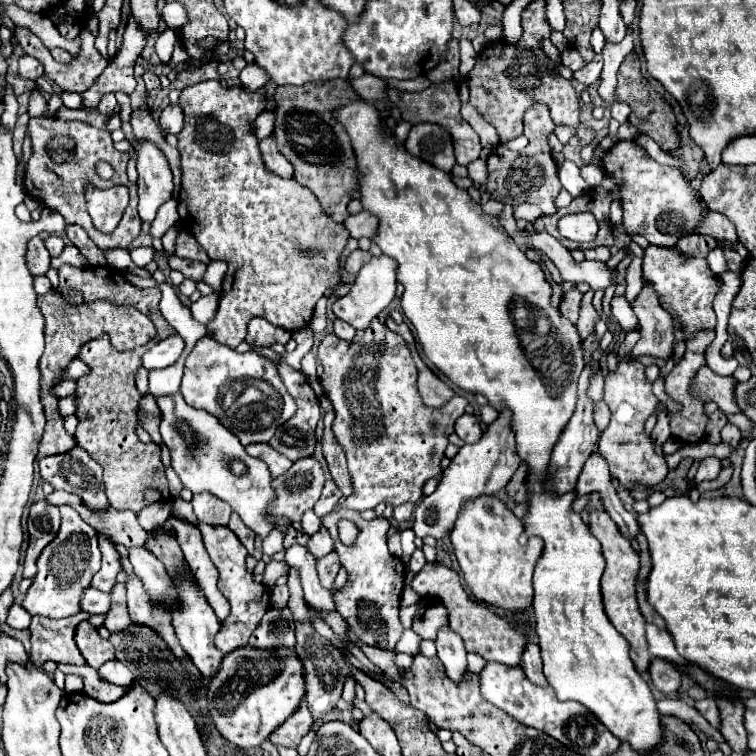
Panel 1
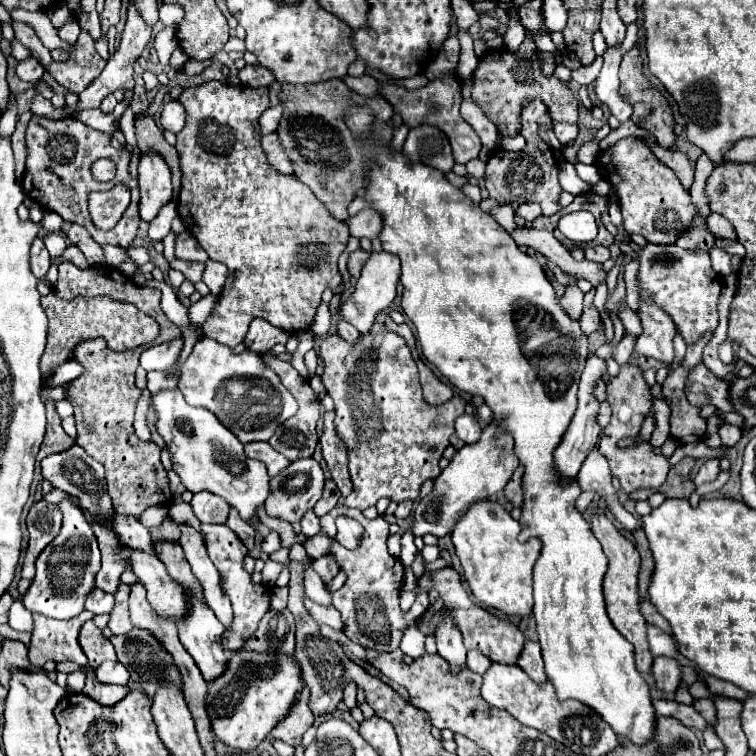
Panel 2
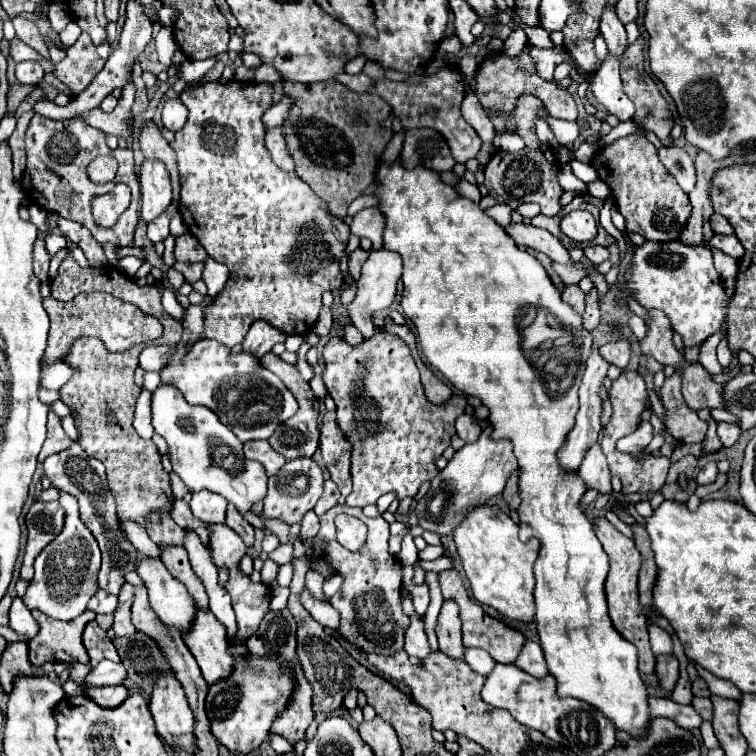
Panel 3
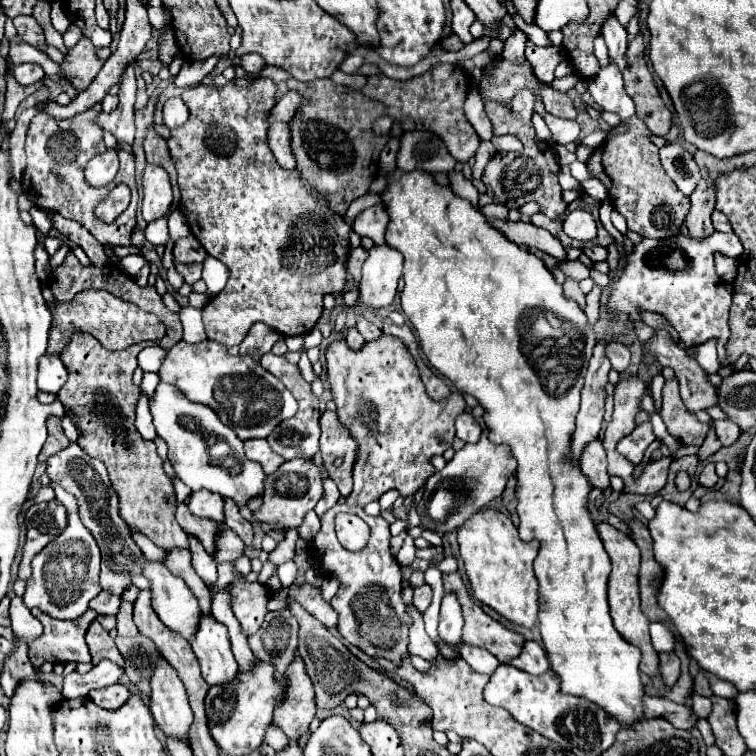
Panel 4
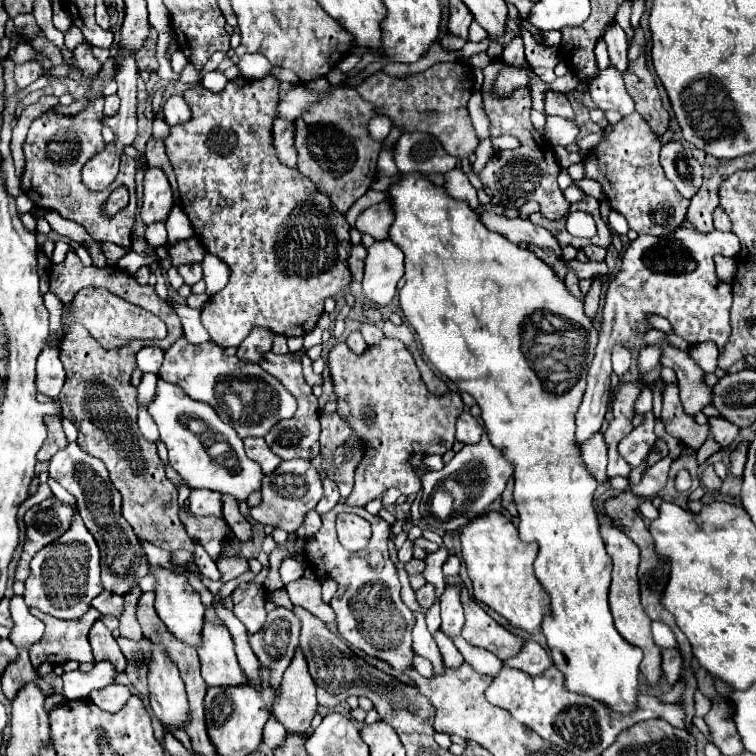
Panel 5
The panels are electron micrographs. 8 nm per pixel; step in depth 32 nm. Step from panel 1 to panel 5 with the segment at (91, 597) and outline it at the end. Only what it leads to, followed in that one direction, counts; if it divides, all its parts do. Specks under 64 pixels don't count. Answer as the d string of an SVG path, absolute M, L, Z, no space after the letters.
M104 590L100 596L96 596L96 598L92 600L92 608L96 608L96 610L102 612L102 614L120 616L120 612L122 612L122 602L124 602L124 600L122 600L120 596Z

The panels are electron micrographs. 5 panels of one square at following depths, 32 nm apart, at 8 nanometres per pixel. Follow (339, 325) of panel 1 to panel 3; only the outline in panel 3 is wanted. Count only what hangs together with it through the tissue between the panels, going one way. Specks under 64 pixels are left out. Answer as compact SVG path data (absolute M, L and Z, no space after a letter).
M342 324L342 338L344 338L348 344L356 346L356 344L360 344L362 334L360 334L352 324Z

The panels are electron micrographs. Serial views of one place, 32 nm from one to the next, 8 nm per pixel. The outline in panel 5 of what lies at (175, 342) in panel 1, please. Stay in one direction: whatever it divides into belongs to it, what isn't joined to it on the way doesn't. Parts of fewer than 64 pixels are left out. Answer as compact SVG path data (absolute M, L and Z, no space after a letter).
M146 346L136 354L136 364L142 372L158 374L162 360L164 360L164 350L158 346Z

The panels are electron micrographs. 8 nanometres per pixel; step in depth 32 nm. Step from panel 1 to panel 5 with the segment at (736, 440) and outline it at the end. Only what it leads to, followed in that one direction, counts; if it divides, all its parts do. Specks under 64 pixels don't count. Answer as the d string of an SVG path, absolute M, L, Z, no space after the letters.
M710 418L710 432L714 434L716 442L726 448L736 440L740 428L736 428L736 424L730 424L724 418Z

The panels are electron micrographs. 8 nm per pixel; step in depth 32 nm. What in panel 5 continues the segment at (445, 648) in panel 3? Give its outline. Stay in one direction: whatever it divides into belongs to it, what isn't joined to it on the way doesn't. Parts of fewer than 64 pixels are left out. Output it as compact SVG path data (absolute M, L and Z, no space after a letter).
M450 586L444 590L444 594L440 598L440 608L442 608L440 632L444 636L448 636L450 640L454 640L456 636L460 636L462 626L464 626L464 614L462 614L462 604L460 604L456 586Z

